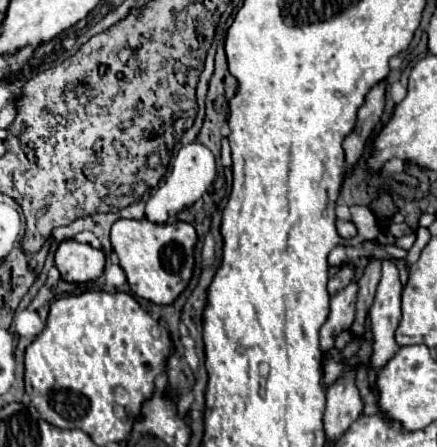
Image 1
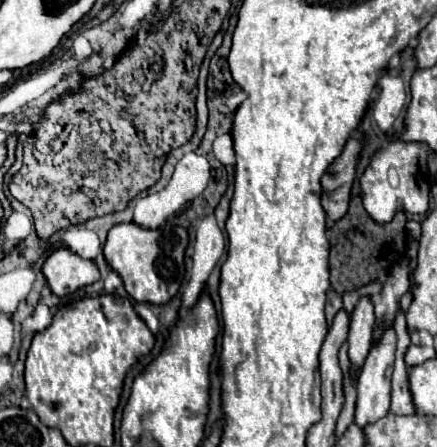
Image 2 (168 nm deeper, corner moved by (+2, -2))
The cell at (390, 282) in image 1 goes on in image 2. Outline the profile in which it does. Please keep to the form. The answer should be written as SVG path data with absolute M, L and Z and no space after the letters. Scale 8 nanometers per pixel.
M387 327L383 333L383 339L371 349L369 357L365 359L365 365L361 369L361 375L357 379L357 409L355 409L355 425L365 427L369 423L375 423L383 419L389 413L391 405L391 373L393 373L393 361L395 361L395 331L393 327Z

